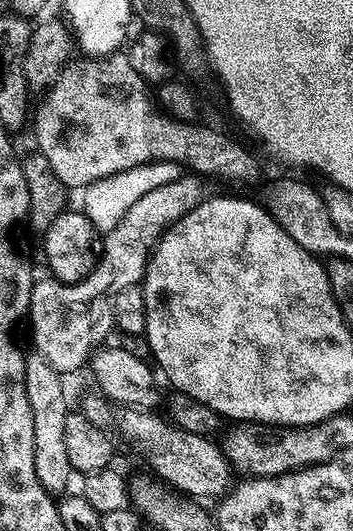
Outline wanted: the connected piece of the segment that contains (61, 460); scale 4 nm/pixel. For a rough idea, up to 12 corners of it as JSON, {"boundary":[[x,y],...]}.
{"boundary":[[25,358],[35,422],[35,475],[50,495],[75,477],[63,436],[71,405],[62,374]]}

